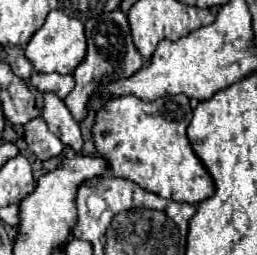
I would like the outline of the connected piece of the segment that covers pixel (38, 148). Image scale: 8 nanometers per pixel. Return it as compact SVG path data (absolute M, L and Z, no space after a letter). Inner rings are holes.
M37 116L25 124L25 140L27 140L29 150L39 160L59 156L63 150L63 142L57 140L57 136L53 136L53 132L49 132L49 128L41 116Z

